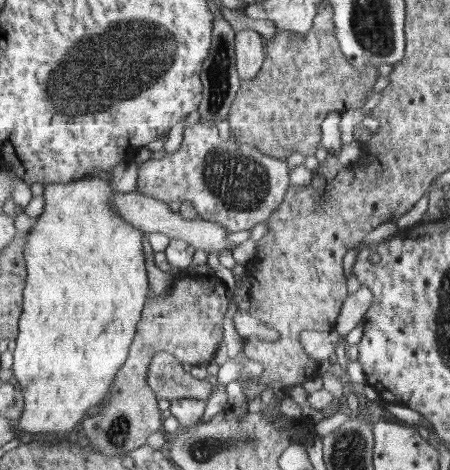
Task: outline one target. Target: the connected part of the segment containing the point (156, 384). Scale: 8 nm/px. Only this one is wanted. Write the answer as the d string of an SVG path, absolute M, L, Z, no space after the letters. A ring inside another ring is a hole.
M157 353L149 366L149 385L155 391L158 400L170 402L181 398L195 398L206 401L214 391L209 377L196 378L191 372L183 370L182 363L173 353Z

